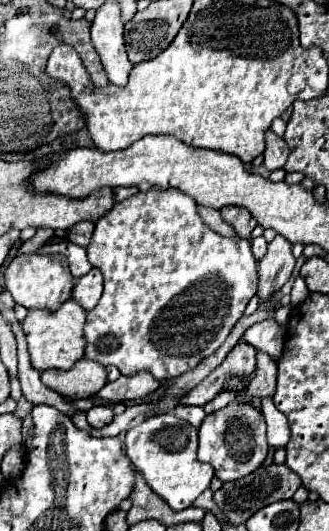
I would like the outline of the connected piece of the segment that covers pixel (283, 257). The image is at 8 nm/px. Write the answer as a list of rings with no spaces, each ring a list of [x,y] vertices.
[[[276,237],[272,243],[268,243],[266,255],[258,261],[258,297],[268,299],[274,291],[278,291],[294,269],[294,255],[292,245],[284,237]]]

